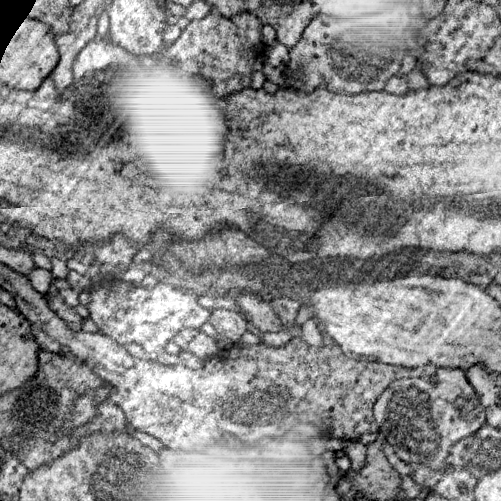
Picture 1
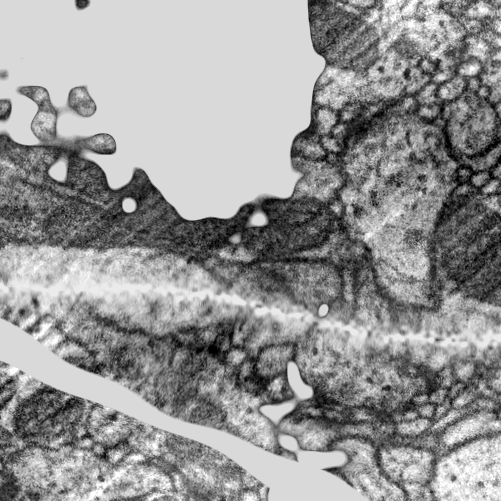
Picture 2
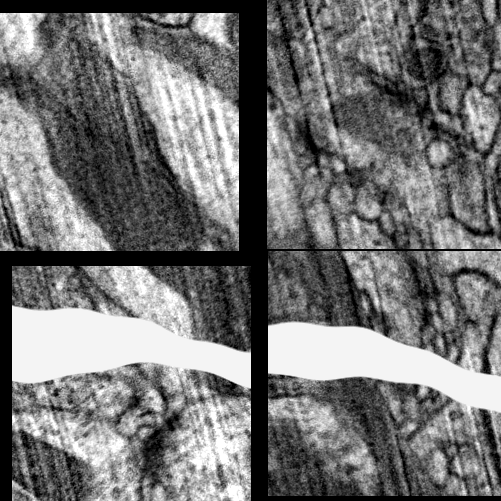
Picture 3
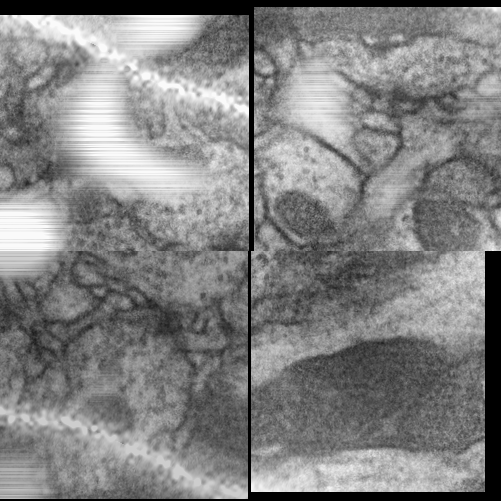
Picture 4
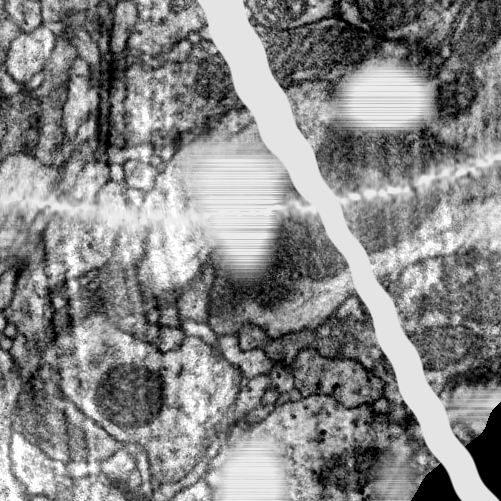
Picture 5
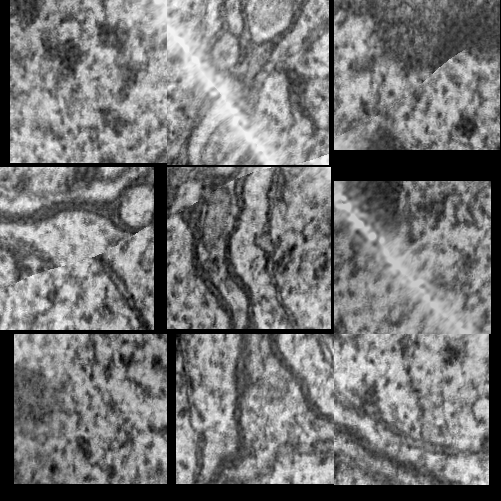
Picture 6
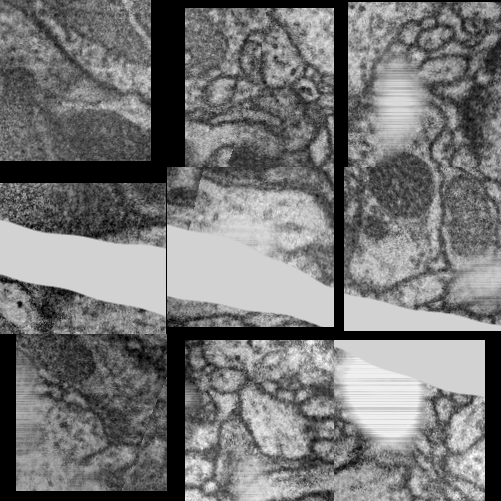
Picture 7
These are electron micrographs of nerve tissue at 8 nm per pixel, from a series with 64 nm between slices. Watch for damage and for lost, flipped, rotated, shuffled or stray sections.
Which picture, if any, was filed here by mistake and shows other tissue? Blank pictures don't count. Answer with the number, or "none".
6

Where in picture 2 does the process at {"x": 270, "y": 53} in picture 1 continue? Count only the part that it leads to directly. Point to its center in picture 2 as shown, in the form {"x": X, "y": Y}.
{"x": 327, "y": 119}

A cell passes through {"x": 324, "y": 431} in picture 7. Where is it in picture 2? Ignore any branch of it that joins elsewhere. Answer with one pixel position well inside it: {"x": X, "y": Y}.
{"x": 405, "y": 428}

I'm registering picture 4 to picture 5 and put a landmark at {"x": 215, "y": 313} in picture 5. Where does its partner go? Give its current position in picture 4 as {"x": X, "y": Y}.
{"x": 210, "y": 426}

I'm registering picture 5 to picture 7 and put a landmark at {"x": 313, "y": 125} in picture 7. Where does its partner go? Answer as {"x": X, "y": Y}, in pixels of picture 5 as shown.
{"x": 249, "y": 354}

